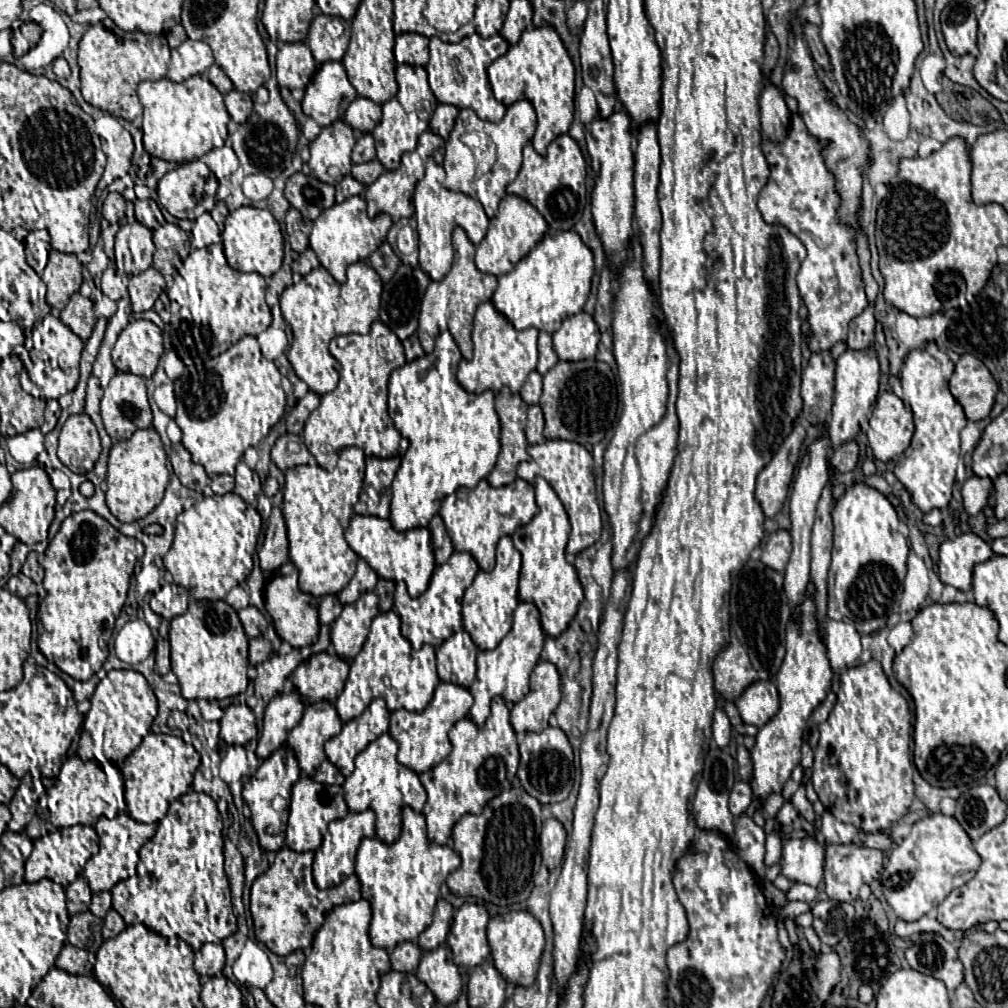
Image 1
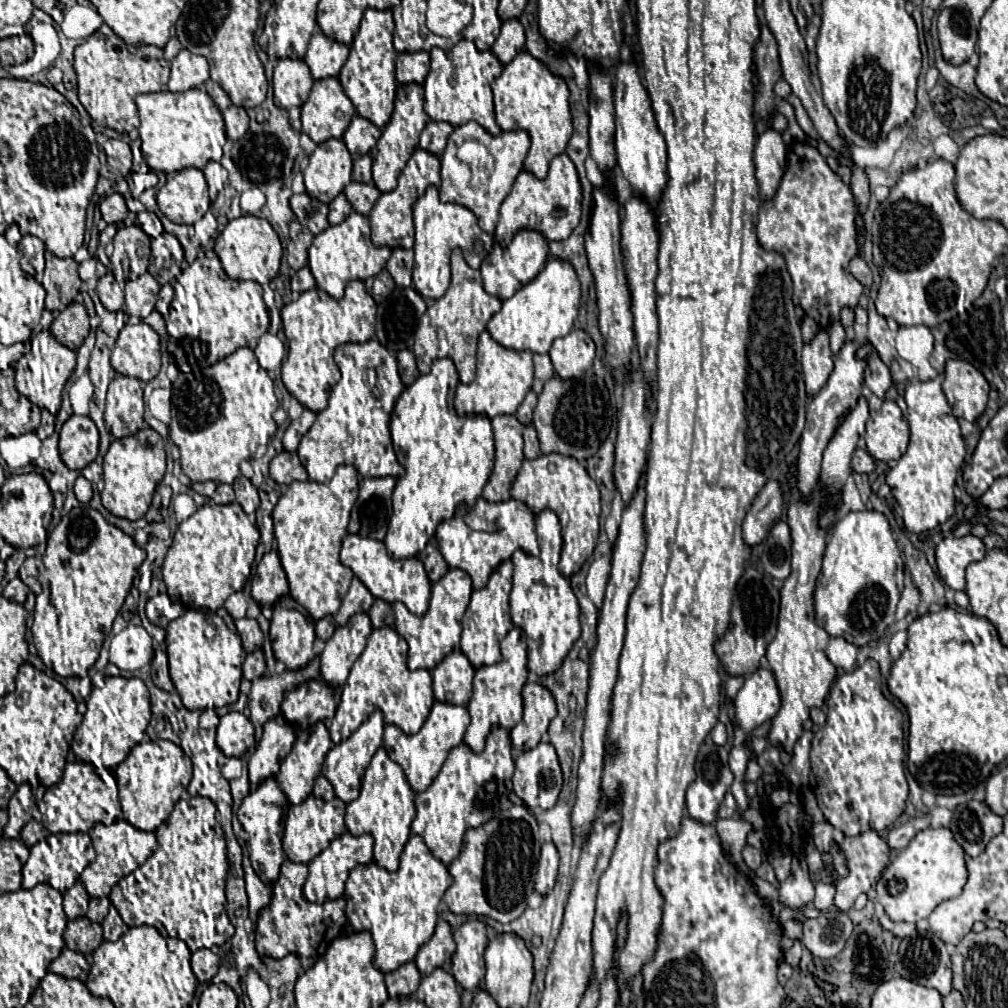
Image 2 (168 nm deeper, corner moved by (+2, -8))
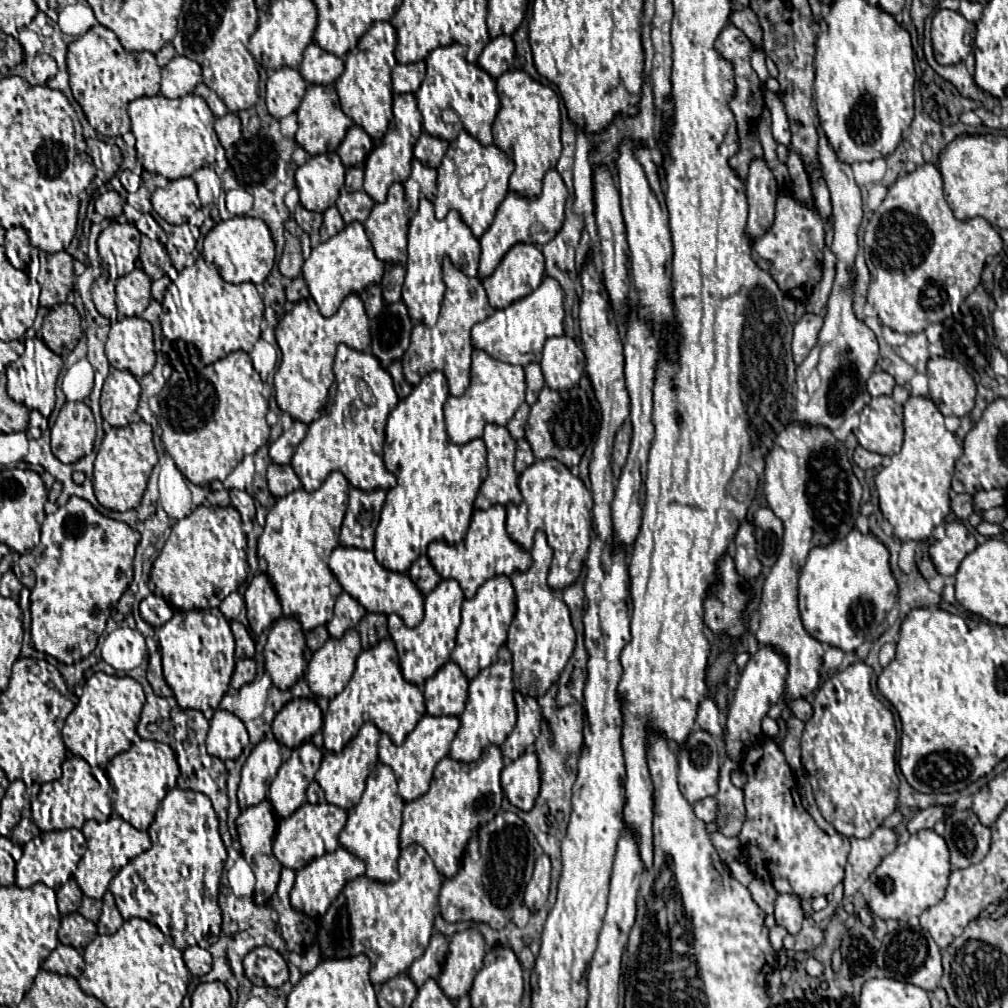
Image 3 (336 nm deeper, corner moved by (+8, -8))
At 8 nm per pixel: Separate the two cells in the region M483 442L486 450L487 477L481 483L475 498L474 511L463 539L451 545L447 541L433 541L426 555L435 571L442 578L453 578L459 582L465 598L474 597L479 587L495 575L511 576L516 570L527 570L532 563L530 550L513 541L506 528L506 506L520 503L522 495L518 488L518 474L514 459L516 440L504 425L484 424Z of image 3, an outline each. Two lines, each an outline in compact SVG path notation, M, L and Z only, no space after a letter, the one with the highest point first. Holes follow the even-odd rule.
M497 423L484 424L483 442L486 450L487 477L481 483L475 498L474 508L489 509L493 505L507 506L509 503L520 503L522 495L518 488L518 474L515 472L514 459L516 454L516 440L504 425Z
M493 505L489 509L474 508L463 539L451 545L447 541L433 541L426 551L431 565L442 578L459 582L465 598L474 597L479 587L495 575L511 576L516 570L527 570L532 563L530 550L513 541L506 528L506 506Z

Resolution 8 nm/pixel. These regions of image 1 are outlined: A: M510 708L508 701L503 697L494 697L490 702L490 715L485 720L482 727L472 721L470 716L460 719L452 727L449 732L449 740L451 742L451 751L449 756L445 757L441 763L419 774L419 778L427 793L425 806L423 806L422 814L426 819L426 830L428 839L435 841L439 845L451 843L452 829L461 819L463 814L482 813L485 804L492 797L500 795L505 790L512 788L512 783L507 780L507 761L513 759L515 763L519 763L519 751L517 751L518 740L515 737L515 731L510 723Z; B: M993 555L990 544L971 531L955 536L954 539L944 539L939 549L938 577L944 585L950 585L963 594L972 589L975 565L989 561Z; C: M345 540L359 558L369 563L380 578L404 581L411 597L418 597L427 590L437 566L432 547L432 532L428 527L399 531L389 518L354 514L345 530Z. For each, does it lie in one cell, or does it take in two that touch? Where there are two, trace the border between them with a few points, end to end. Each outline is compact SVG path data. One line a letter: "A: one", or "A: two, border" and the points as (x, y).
A: one
B: one
C: one

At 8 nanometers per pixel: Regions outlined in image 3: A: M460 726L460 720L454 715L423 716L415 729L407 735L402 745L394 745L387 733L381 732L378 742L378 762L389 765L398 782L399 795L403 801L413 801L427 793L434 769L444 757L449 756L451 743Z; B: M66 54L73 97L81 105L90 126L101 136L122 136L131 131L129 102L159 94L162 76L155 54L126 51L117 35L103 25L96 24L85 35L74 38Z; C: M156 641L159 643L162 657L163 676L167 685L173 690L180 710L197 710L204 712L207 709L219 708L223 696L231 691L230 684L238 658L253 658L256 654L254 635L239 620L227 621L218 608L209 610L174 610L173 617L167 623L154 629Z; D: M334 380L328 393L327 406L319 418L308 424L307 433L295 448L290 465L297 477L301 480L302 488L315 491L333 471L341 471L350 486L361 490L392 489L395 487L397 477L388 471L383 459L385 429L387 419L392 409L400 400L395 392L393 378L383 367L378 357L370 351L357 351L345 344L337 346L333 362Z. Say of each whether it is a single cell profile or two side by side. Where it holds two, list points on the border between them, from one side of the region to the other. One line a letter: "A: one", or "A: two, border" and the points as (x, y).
A: one
B: one
C: two, border (230, 622), (229, 628), (235, 643), (233, 653), (237, 658)
D: one

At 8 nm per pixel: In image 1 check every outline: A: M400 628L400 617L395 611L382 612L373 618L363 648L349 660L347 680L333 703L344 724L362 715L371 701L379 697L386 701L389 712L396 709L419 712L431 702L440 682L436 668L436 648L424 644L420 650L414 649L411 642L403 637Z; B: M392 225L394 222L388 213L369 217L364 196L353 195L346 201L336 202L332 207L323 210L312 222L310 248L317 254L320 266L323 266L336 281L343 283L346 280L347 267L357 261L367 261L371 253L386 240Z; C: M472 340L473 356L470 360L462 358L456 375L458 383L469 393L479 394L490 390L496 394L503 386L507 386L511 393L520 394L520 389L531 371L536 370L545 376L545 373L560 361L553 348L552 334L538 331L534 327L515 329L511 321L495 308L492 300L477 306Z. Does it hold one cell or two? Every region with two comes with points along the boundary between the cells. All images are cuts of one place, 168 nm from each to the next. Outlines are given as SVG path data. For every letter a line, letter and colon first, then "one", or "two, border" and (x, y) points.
A: one
B: one
C: two, border (540, 331), (537, 336), (536, 369)

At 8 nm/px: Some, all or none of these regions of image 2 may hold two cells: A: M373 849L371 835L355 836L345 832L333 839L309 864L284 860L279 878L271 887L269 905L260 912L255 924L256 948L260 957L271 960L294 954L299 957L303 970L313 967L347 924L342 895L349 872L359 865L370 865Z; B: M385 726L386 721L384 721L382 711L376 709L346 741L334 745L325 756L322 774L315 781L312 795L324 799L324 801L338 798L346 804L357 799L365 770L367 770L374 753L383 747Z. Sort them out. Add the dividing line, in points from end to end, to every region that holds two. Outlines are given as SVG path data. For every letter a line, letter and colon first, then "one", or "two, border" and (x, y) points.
A: two, border (308, 864), (302, 894), (310, 902), (319, 903), (341, 898)
B: two, border (322, 773), (332, 787), (336, 797)

